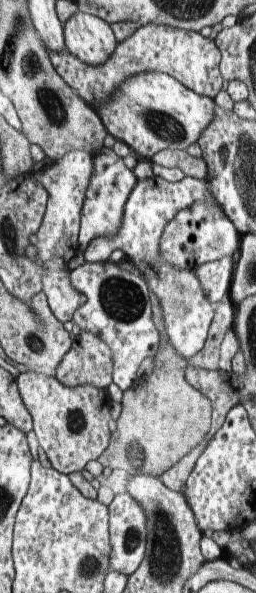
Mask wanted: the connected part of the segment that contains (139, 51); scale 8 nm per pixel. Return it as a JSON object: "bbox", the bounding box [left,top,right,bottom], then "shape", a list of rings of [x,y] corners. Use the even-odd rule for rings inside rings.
{"bbox":[46,24,223,105],"shape":[[[147,24],[139,26],[137,31],[127,37],[125,41],[118,43],[109,60],[101,65],[87,65],[79,57],[71,55],[67,49],[63,51],[51,51],[46,47],[50,60],[53,62],[58,74],[71,85],[83,101],[89,105],[105,103],[111,97],[111,93],[122,85],[127,77],[145,73],[145,71],[157,71],[167,73],[171,77],[178,78],[187,89],[195,93],[214,99],[223,89],[223,77],[221,72],[222,50],[208,37],[200,32],[187,31],[166,25]]]}

